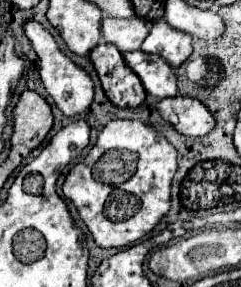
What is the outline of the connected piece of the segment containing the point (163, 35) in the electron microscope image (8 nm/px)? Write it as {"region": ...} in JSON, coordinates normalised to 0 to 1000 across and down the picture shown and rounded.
{"region":[[[676,66],[643,73],[585,171],[602,185],[643,185],[676,199],[718,240],[734,240],[793,192],[793,122],[726,108]]]}

